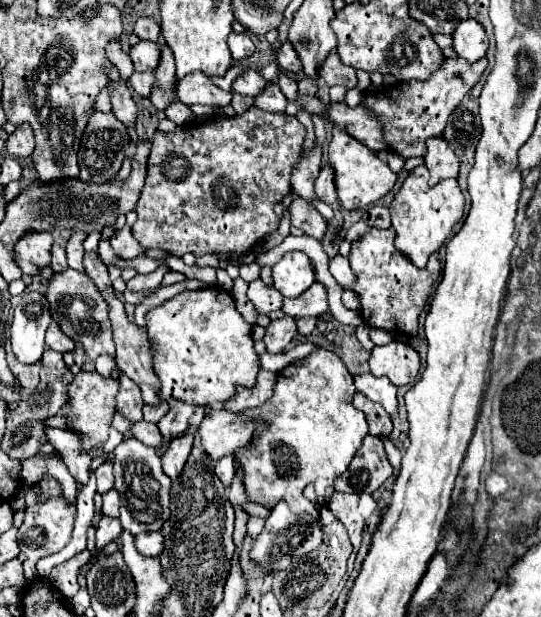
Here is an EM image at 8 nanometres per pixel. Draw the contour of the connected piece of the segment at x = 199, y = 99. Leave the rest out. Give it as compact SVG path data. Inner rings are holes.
M193 71L187 73L187 77L177 79L175 83L175 99L185 105L211 105L211 107L225 107L231 103L233 91L221 91L215 87L207 75Z

